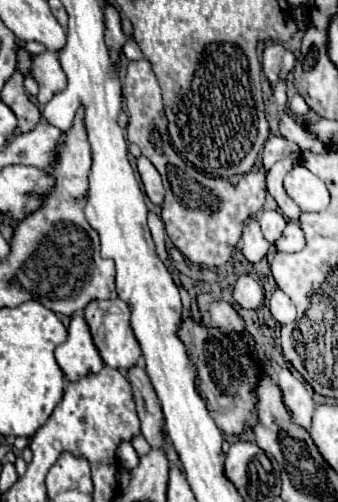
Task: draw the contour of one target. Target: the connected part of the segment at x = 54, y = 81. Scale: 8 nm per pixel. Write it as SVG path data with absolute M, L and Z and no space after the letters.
M19 49L17 61L19 61L17 65L19 65L21 73L31 71L35 81L39 83L37 101L41 105L45 105L55 93L65 89L67 77L65 77L65 73L57 61L57 55L53 55L51 51L45 51L41 55L29 55L25 49Z

